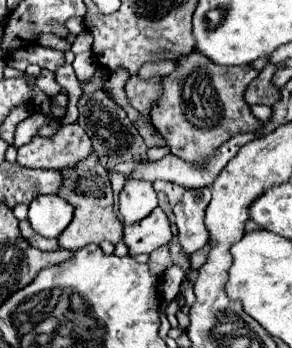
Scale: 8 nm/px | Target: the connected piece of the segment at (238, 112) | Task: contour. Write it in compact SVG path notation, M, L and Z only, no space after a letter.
M190 52L176 60L176 70L162 78L162 96L152 104L152 124L168 140L172 154L190 162L202 164L212 152L248 128L262 128L262 122L252 114L244 100L246 86L258 76L250 64L244 68L220 68L200 52Z

